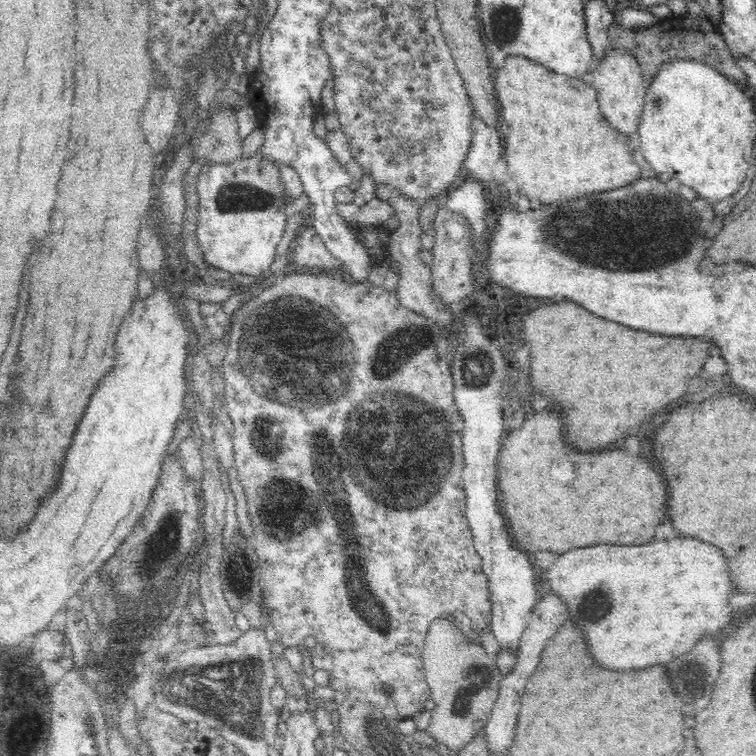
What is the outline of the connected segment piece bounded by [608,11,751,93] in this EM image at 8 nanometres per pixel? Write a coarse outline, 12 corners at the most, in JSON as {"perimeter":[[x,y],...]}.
{"perimeter":[[705,12],[646,28],[608,27],[651,80],[664,62],[703,62],[751,93],[749,79]]}

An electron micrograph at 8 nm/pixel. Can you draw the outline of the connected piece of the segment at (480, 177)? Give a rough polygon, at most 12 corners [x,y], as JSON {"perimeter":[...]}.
{"perimeter":[[475,110],[464,171],[492,182],[503,156],[500,133]]}

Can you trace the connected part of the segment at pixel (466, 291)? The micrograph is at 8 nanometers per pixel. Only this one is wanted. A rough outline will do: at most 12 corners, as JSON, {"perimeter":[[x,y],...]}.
{"perimeter":[[438,210],[433,294],[456,308],[474,290],[473,230],[461,214]]}

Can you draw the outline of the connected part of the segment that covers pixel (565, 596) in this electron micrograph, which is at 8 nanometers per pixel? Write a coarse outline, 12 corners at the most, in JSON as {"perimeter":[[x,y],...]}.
{"perimeter":[[694,538],[539,572],[606,670],[668,664],[732,620]]}

